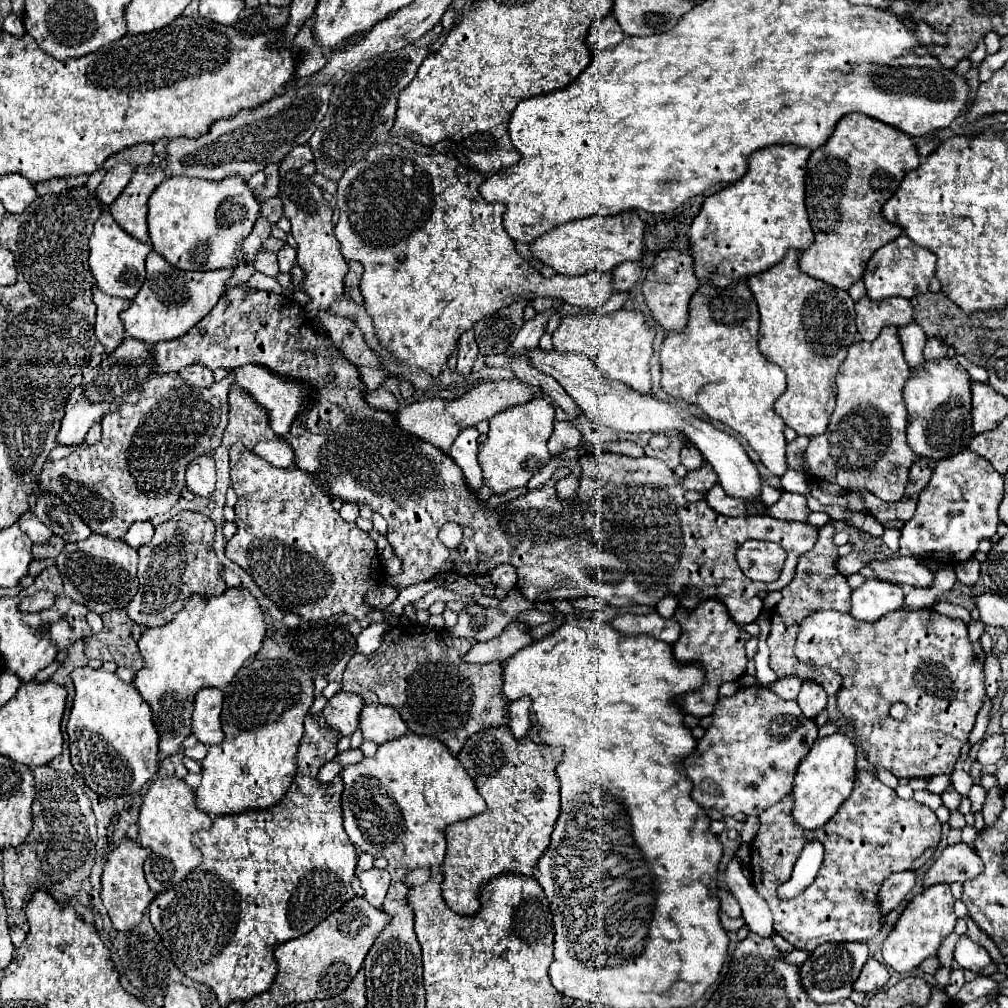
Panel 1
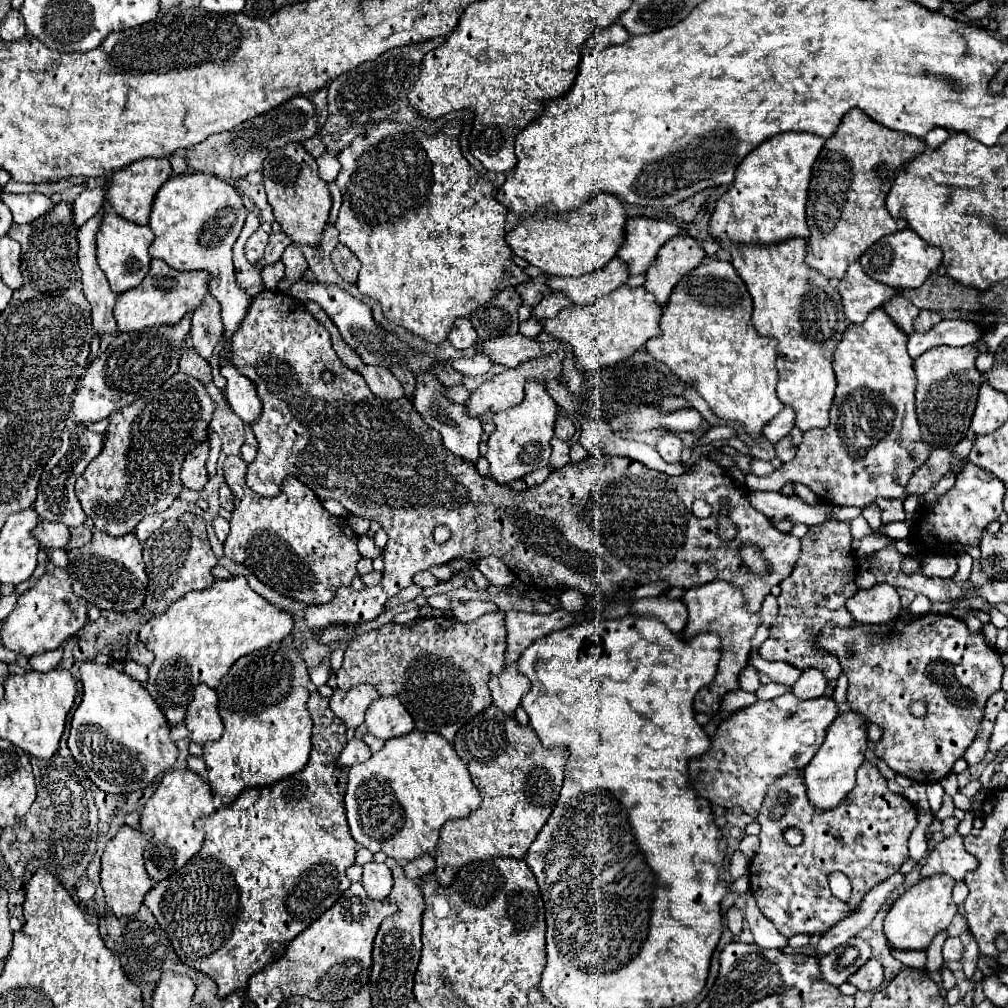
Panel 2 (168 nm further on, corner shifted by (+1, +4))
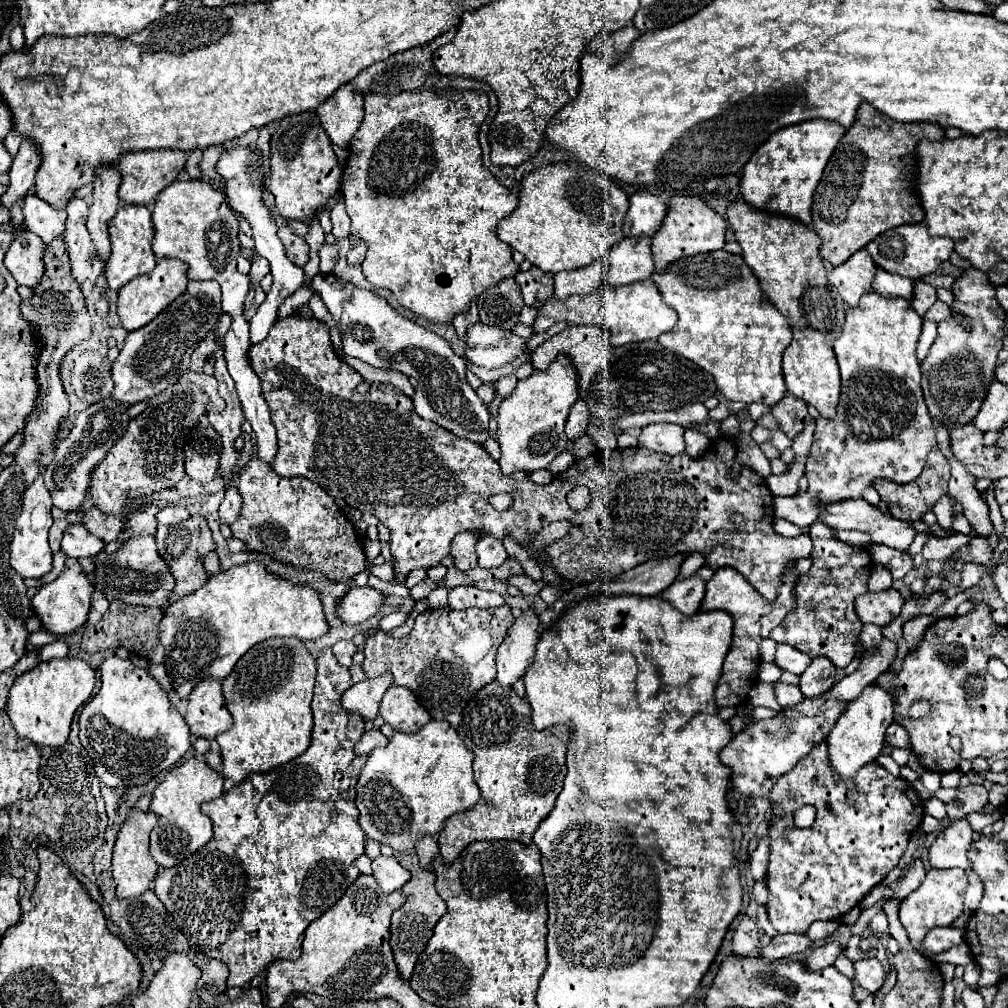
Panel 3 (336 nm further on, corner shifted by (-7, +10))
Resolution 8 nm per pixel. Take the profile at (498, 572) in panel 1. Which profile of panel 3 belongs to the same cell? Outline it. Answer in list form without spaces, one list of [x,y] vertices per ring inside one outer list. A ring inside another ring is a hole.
[[[481,536],[475,548],[477,548],[481,568],[497,568],[509,558],[503,542],[493,540],[493,536]]]

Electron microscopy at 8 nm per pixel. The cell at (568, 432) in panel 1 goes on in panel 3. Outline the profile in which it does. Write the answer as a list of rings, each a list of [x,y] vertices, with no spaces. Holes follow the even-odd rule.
[[[577,400],[571,406],[571,412],[569,412],[569,418],[567,418],[567,424],[565,424],[567,438],[573,440],[573,438],[583,436],[587,424],[589,424],[589,408],[587,408],[587,404],[583,400]]]

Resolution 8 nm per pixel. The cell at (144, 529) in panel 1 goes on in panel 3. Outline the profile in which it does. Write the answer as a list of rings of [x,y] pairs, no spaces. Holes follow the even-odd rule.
[[[168,506],[157,513],[156,519],[159,525],[180,524],[183,520],[189,518],[187,509],[178,506]]]

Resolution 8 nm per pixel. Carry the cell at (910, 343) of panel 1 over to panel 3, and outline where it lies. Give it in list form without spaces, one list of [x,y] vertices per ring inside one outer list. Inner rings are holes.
[[[885,270],[877,272],[877,280],[873,282],[873,290],[885,298],[905,298],[911,300],[913,298],[913,288],[915,282],[903,276],[895,276],[889,274]]]

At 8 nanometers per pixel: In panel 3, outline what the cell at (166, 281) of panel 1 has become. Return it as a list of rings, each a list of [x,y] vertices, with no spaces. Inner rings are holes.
[[[159,258],[157,266],[153,268],[151,274],[145,274],[141,278],[131,280],[125,284],[125,288],[119,290],[119,302],[117,302],[117,314],[121,318],[123,328],[129,332],[149,324],[159,312],[163,312],[177,296],[181,296],[187,290],[189,276],[187,276],[187,264],[181,260],[171,260],[171,258]]]

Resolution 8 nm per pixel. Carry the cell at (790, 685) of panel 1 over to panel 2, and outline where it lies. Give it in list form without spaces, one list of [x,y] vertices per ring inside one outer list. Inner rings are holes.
[[[751,652],[749,656],[749,664],[755,666],[759,672],[767,674],[773,682],[779,682],[779,684],[785,684],[785,686],[793,686],[795,680],[801,676],[801,670],[797,670],[793,664],[789,662],[769,662],[769,660],[763,660],[759,656],[759,652]]]

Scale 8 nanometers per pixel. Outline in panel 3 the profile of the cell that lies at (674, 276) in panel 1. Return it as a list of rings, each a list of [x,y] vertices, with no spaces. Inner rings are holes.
[[[677,196],[669,204],[669,216],[661,226],[661,232],[657,232],[657,238],[653,238],[651,242],[653,242],[655,270],[665,272],[669,264],[681,258],[721,250],[725,246],[725,220],[709,206],[705,206],[701,200]]]

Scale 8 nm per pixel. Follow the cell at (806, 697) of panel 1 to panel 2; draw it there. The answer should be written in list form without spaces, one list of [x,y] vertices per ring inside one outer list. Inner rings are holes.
[[[807,668],[807,670],[803,670],[801,678],[793,684],[793,694],[801,700],[811,700],[811,698],[823,696],[825,688],[827,688],[827,680],[821,674],[821,670]]]

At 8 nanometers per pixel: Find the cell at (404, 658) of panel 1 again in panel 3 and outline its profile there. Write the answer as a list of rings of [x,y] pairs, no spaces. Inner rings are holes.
[[[509,604],[487,610],[427,608],[415,616],[413,630],[407,636],[393,638],[385,630],[375,630],[365,640],[365,676],[377,678],[391,672],[393,684],[409,688],[417,700],[425,704],[431,718],[447,720],[453,728],[457,728],[467,702],[495,680],[495,654],[513,622],[515,618]]]

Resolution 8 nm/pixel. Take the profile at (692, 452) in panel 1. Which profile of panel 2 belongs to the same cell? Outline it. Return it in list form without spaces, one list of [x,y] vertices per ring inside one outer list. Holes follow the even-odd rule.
[[[667,432],[665,436],[661,436],[659,440],[657,440],[657,452],[659,452],[659,456],[665,460],[665,462],[679,462],[679,458],[681,458],[681,450],[683,450],[683,442],[675,436],[675,434],[671,434],[671,432]]]

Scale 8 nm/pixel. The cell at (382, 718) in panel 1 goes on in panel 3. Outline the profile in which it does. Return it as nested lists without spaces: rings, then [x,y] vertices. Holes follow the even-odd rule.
[[[391,686],[385,692],[379,714],[393,730],[399,732],[417,732],[431,720],[429,712],[417,702],[413,692],[401,686]]]

